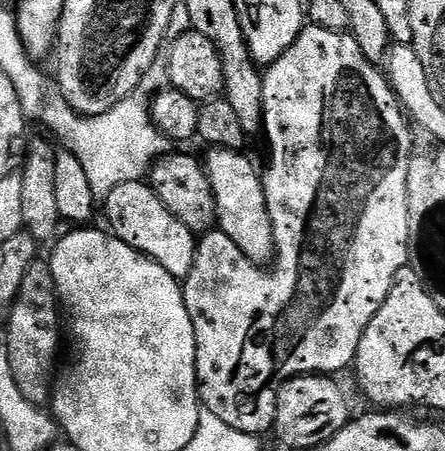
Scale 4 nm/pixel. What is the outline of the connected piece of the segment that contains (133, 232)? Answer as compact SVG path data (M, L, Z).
M145 181L120 184L108 195L104 207L107 222L105 225L114 237L160 264L164 272L176 279L185 280L188 272L192 272L196 236L187 226L180 224L180 220L176 220L176 216L172 216L168 208L164 208L160 196L156 196L156 192Z

